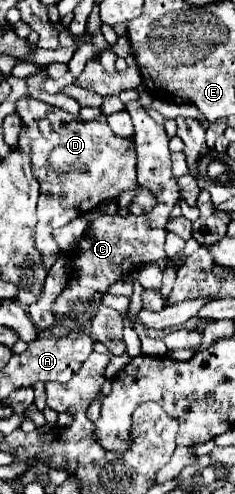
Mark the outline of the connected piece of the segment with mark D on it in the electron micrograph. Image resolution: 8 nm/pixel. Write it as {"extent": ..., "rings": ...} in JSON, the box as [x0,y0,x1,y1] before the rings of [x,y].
{"extent":[17,96,155,268],"rings":[[[25,96],[17,102],[17,112],[23,120],[23,129],[17,146],[19,146],[21,152],[31,156],[33,174],[40,183],[40,196],[37,203],[37,218],[39,220],[37,220],[33,237],[47,268],[53,266],[53,262],[59,254],[59,246],[51,235],[52,229],[61,228],[67,222],[75,220],[79,217],[79,212],[89,212],[97,204],[113,200],[119,194],[123,194],[125,190],[137,190],[131,206],[127,208],[131,214],[141,214],[147,206],[151,206],[151,202],[155,202],[155,198],[151,198],[151,194],[147,194],[137,184],[137,178],[135,178],[135,142],[133,142],[133,138],[115,136],[111,132],[111,128],[107,126],[105,116],[97,116],[95,120],[83,121],[60,108],[49,106],[41,100],[35,100],[31,96]]]}

